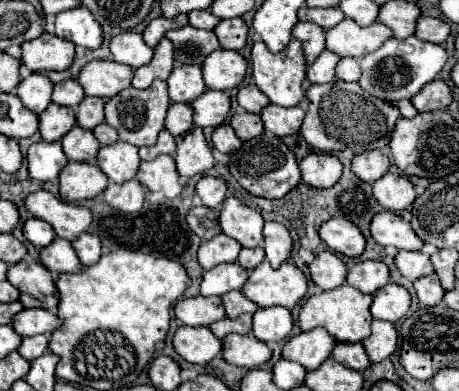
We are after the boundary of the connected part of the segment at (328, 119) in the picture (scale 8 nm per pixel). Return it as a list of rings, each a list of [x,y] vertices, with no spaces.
[[[333,81],[325,85],[311,85],[305,99],[307,115],[299,133],[309,147],[317,151],[343,151],[349,147],[355,153],[363,153],[371,149],[385,149],[389,145],[395,121],[401,117],[395,105],[373,95],[365,95],[357,83]]]

